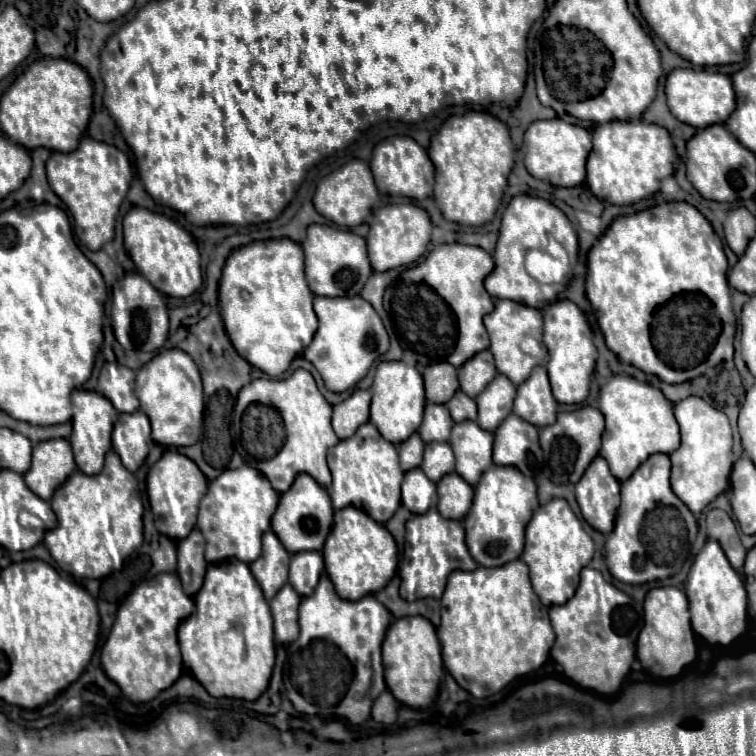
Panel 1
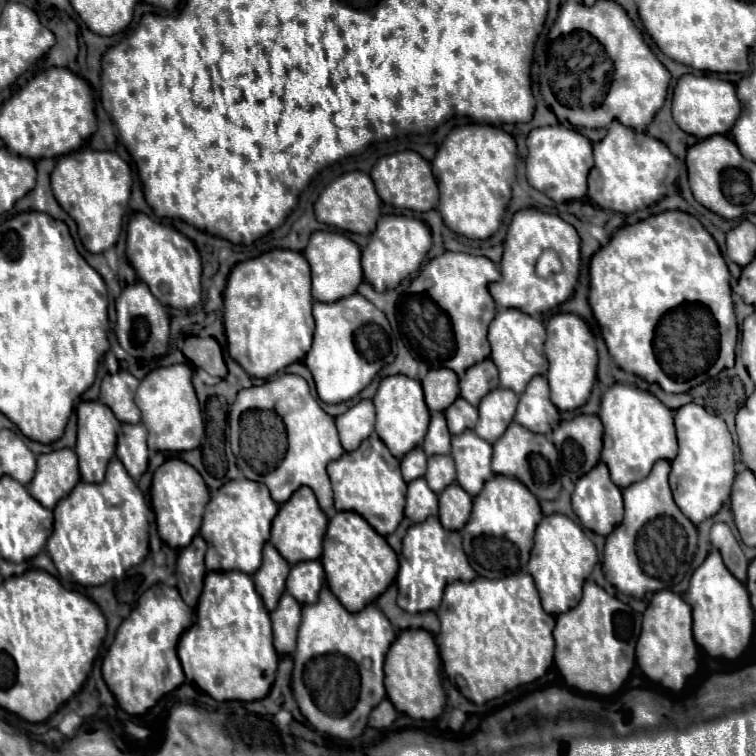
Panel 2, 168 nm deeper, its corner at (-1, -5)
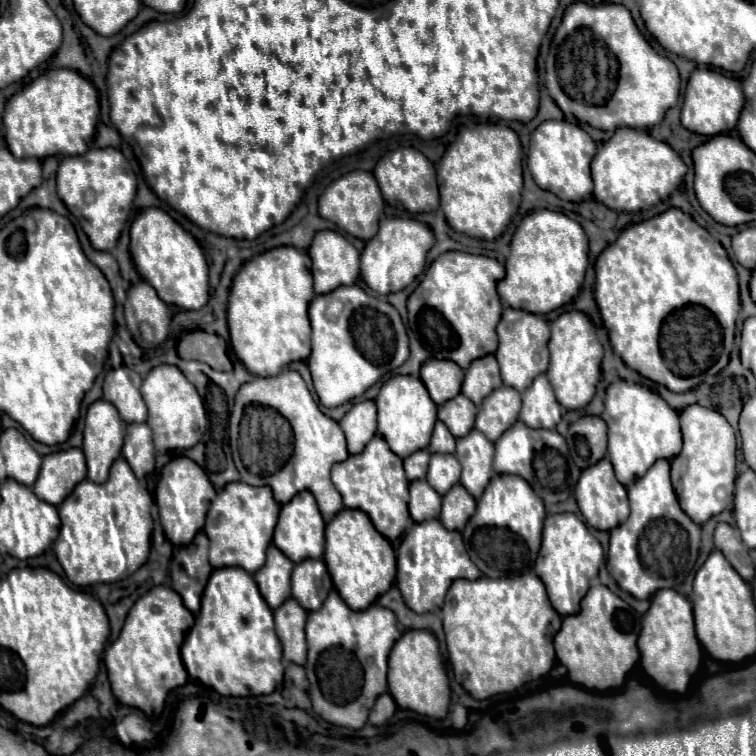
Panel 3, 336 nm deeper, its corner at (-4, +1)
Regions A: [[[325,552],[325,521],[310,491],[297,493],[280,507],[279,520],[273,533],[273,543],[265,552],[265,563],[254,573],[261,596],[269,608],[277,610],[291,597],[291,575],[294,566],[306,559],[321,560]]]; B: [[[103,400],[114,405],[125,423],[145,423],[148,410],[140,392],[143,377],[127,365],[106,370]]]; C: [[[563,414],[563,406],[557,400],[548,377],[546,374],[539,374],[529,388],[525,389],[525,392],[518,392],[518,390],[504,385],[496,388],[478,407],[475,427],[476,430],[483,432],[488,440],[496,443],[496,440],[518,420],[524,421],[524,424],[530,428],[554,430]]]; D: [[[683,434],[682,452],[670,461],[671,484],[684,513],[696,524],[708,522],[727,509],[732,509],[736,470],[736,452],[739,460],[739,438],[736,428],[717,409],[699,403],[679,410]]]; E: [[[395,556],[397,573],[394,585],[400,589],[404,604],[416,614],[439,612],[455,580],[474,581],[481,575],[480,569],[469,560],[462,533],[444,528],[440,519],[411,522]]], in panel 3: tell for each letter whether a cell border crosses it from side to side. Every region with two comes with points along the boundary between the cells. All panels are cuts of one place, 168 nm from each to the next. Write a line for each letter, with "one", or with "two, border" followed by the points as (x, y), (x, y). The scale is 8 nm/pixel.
A: two, border (272, 543), (284, 554), (295, 564)
B: one
C: two, border (521, 392), (520, 406), (519, 419)
D: one
E: one

